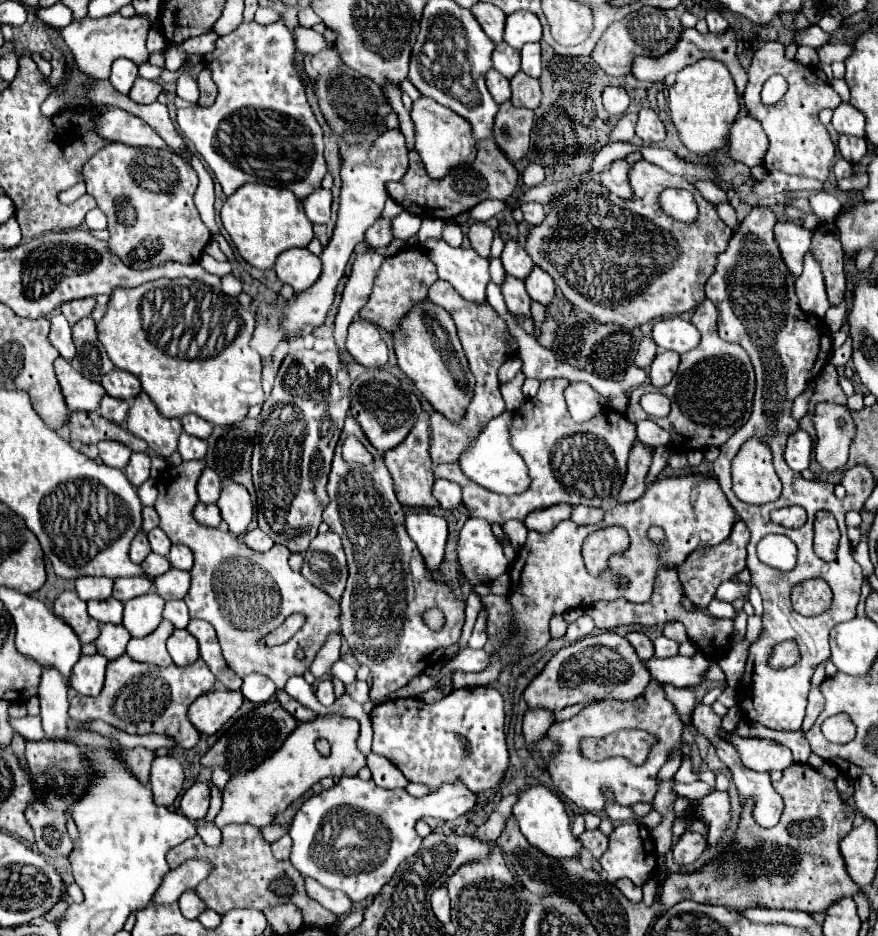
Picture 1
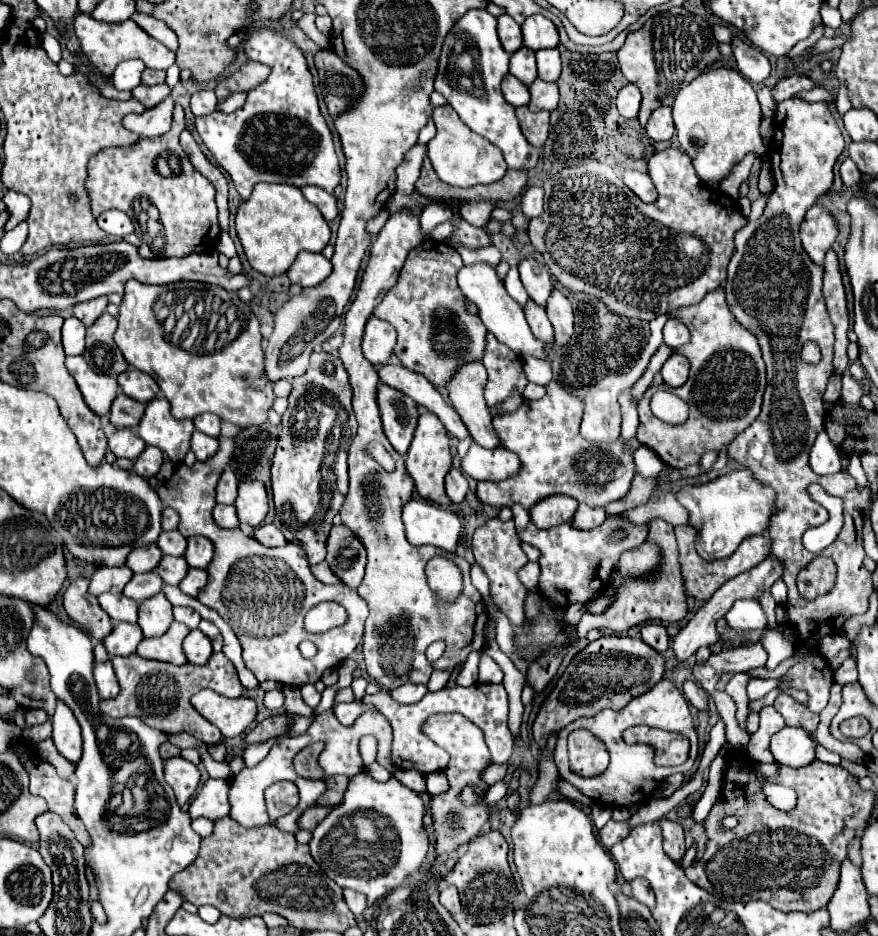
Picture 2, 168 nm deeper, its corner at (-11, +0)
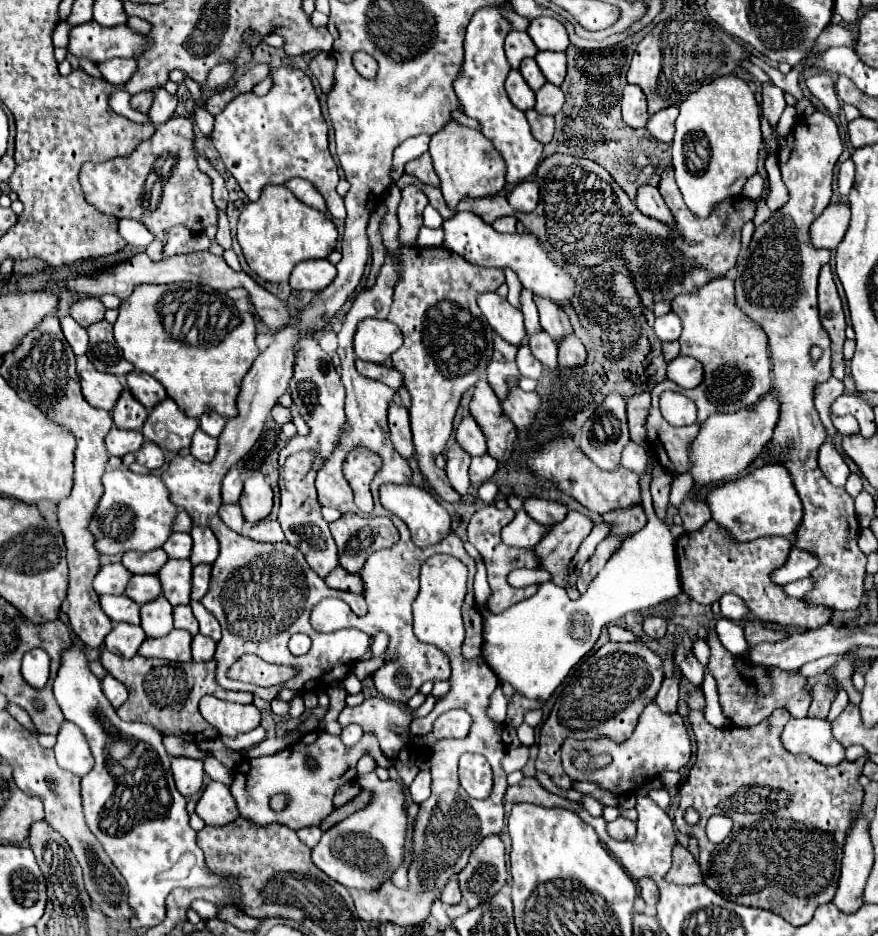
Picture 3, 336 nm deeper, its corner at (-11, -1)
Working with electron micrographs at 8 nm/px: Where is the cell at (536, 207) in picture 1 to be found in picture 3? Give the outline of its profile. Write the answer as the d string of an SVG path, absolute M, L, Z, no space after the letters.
M522 181L508 195L508 203L514 211L532 211L538 203L538 185L534 181Z

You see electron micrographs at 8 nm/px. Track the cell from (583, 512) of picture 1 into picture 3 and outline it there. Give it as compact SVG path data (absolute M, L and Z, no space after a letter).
M570 511L564 521L550 527L548 535L536 545L536 553L540 553L540 565L552 573L552 581L560 587L568 583L568 565L578 551L580 543L590 535L594 523L578 513Z

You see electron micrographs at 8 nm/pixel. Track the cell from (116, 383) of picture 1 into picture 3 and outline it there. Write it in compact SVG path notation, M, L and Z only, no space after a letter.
M132 371L128 377L128 387L132 391L132 395L150 411L154 405L158 405L160 401L164 401L166 389L160 381L156 381L154 377L150 377L148 373L140 373L140 371Z

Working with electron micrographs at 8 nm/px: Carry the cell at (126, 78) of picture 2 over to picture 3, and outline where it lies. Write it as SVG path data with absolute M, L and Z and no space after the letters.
M108 59L98 65L98 71L102 73L106 81L120 85L128 81L128 77L132 77L132 73L136 71L136 61L134 59Z

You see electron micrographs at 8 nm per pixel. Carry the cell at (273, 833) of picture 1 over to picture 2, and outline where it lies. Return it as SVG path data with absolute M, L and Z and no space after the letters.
M312 806L308 808L300 818L298 818L298 828L300 830L314 830L316 824L330 812L332 808L322 808L322 806Z

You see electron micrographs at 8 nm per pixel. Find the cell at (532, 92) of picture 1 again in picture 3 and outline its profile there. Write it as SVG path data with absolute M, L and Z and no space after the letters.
M546 83L538 93L536 93L536 111L542 115L556 115L564 105L564 93L560 87Z

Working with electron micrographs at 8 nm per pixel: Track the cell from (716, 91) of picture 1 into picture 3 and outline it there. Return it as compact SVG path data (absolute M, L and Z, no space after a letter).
M724 75L700 87L682 105L676 119L676 137L672 141L672 169L684 195L684 203L698 217L708 217L726 197L740 195L746 181L756 175L758 155L764 147L760 131L760 109L748 83L736 75Z

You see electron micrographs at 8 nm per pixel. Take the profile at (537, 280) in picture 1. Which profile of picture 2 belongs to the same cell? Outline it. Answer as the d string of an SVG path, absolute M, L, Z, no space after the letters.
M554 288L546 302L546 312L554 326L556 344L566 344L572 336L572 326L574 326L574 314L572 314L572 306L568 298L560 290Z

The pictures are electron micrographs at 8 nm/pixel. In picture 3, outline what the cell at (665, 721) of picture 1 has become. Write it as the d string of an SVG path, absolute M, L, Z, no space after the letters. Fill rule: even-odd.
M650 703L644 713L638 719L638 725L632 733L632 737L624 743L614 743L614 741L576 741L576 739L568 739L562 745L562 763L564 763L564 771L574 779L574 781L594 781L598 785L602 785L604 789L616 793L616 795L630 795L636 791L636 785L640 785L640 781L644 777L656 777L664 771L678 771L680 767L684 767L690 759L693 746L690 745L690 737L684 729L682 717L678 713L672 713L672 717L664 717L664 713L660 713L660 709L656 709L656 703ZM580 753L588 753L588 755L610 755L612 761L602 767L602 769L594 769L594 771L582 771L576 769L574 765L574 757Z

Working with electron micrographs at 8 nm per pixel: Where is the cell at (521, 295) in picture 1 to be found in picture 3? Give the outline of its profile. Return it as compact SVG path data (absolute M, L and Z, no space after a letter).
M538 333L538 335L532 335L530 337L530 349L534 353L534 357L544 365L548 367L550 371L556 371L558 367L558 345L548 337L548 333Z

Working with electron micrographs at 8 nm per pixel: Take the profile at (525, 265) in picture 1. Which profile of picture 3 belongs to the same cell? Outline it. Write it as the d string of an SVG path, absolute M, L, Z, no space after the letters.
M536 301L536 305L540 309L540 325L542 325L542 329L556 343L560 343L564 337L568 337L568 335L574 333L572 325L568 321L568 315L560 307L552 305L550 301Z

